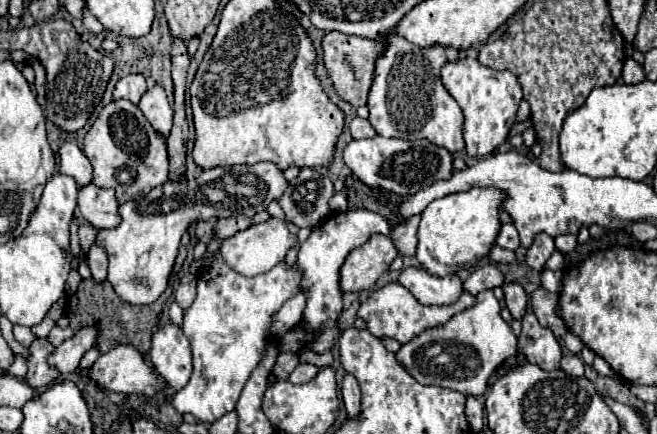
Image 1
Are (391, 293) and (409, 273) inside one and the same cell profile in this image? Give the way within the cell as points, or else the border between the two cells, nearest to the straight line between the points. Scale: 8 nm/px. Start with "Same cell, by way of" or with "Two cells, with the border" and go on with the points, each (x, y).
Two cells, with the border (396, 280), (404, 288), (407, 288), (412, 293), (412, 296), (423, 305), (443, 306), (455, 304), (465, 291)

